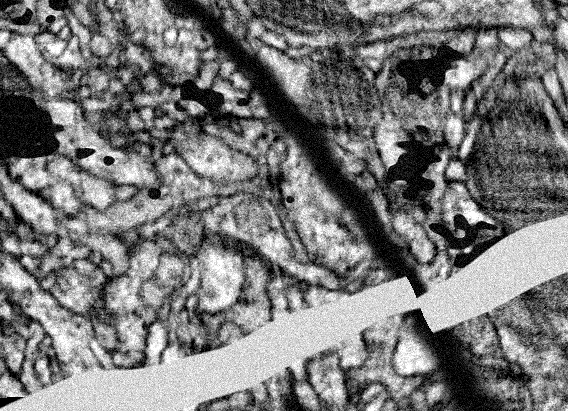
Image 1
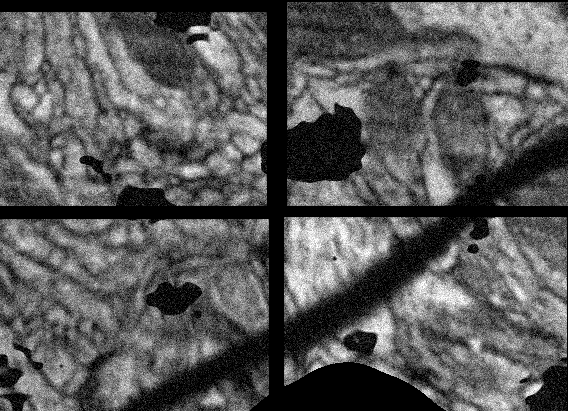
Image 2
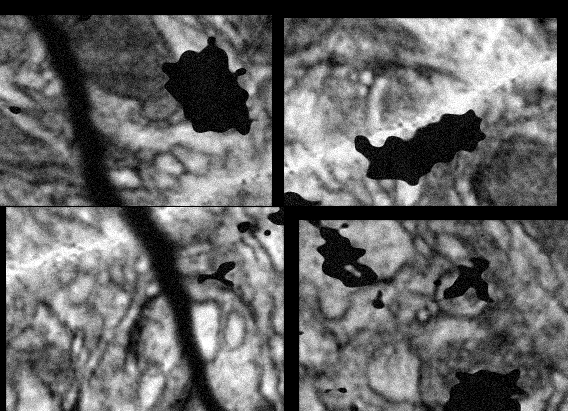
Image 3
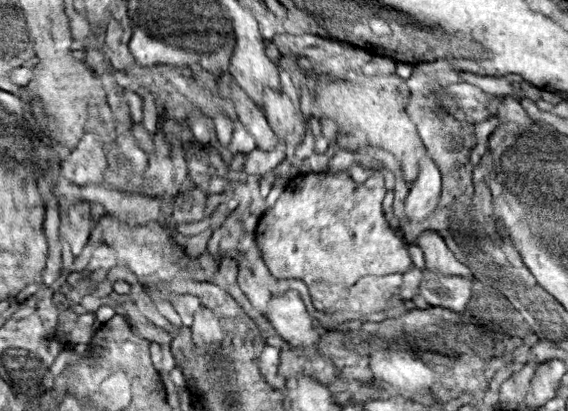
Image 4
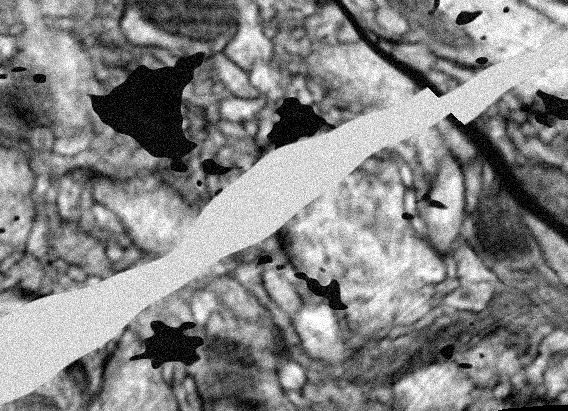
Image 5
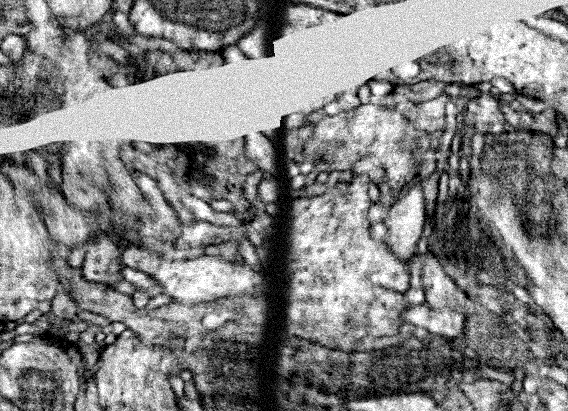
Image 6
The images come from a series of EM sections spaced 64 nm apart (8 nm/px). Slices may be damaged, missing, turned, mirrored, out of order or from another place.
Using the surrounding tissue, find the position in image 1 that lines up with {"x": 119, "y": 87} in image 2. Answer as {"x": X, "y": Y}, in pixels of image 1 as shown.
{"x": 137, "y": 23}

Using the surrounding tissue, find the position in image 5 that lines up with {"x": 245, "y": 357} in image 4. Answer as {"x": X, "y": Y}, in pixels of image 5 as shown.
{"x": 264, "y": 366}

